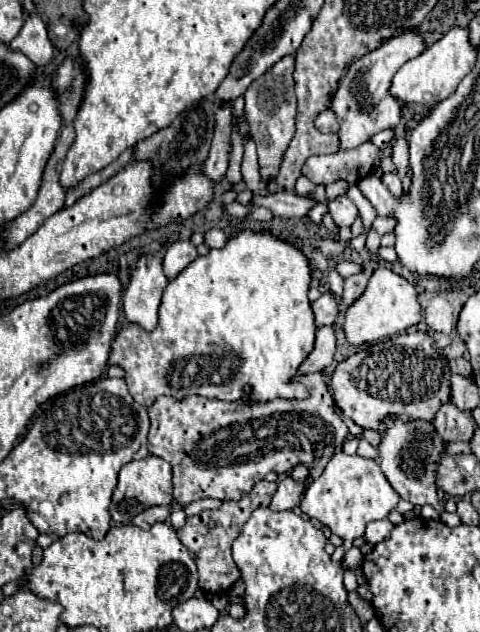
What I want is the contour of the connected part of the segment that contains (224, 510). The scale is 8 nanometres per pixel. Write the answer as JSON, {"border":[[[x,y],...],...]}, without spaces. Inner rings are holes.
{"border":[[[261,480],[254,484],[254,488],[246,496],[242,496],[242,500],[226,500],[218,510],[204,510],[196,516],[190,516],[186,524],[178,530],[180,542],[194,554],[194,560],[198,564],[198,574],[200,574],[198,586],[202,590],[212,594],[226,594],[232,588],[232,584],[240,578],[238,566],[234,564],[232,552],[230,552],[232,542],[240,536],[242,526],[250,518],[252,510],[256,510],[256,506],[270,504],[274,490],[277,490],[275,482]]]}

